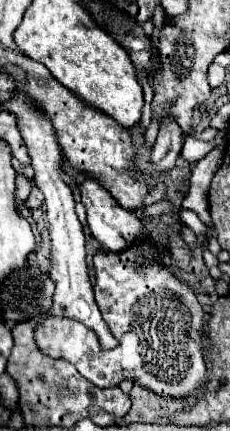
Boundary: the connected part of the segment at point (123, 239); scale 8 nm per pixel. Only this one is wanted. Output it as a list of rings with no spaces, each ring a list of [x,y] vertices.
[[[83,172],[83,182],[79,182],[79,192],[81,192],[81,202],[87,208],[87,224],[91,228],[91,234],[97,238],[97,242],[109,250],[109,252],[121,252],[127,244],[133,244],[139,238],[147,236],[145,226],[141,224],[141,220],[127,212],[125,208],[121,208],[113,196],[109,196],[109,190],[101,184],[101,180],[97,180],[95,176],[87,176]]]

